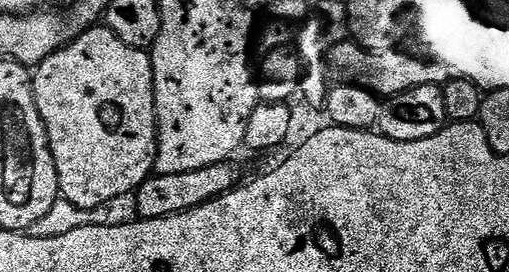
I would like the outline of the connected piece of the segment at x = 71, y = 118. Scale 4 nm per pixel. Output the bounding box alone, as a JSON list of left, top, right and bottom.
[32,25,156,209]

